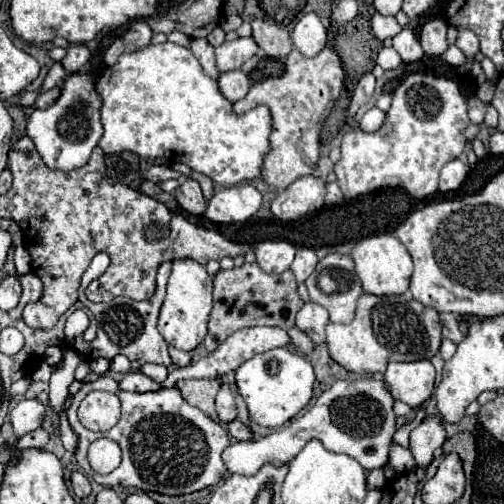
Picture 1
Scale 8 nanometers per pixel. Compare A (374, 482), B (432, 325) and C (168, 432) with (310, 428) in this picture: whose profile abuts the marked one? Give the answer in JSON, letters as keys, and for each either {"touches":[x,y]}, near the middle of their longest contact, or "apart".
{"A":{"touches":[374,468]},"B":{"touches":[367,375]},"C":{"touches":[221,455]}}

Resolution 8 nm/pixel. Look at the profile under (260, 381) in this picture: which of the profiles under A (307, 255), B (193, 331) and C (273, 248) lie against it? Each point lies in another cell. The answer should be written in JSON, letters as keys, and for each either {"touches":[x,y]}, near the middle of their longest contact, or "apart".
{"A":"apart","B":"apart","C":"apart"}

